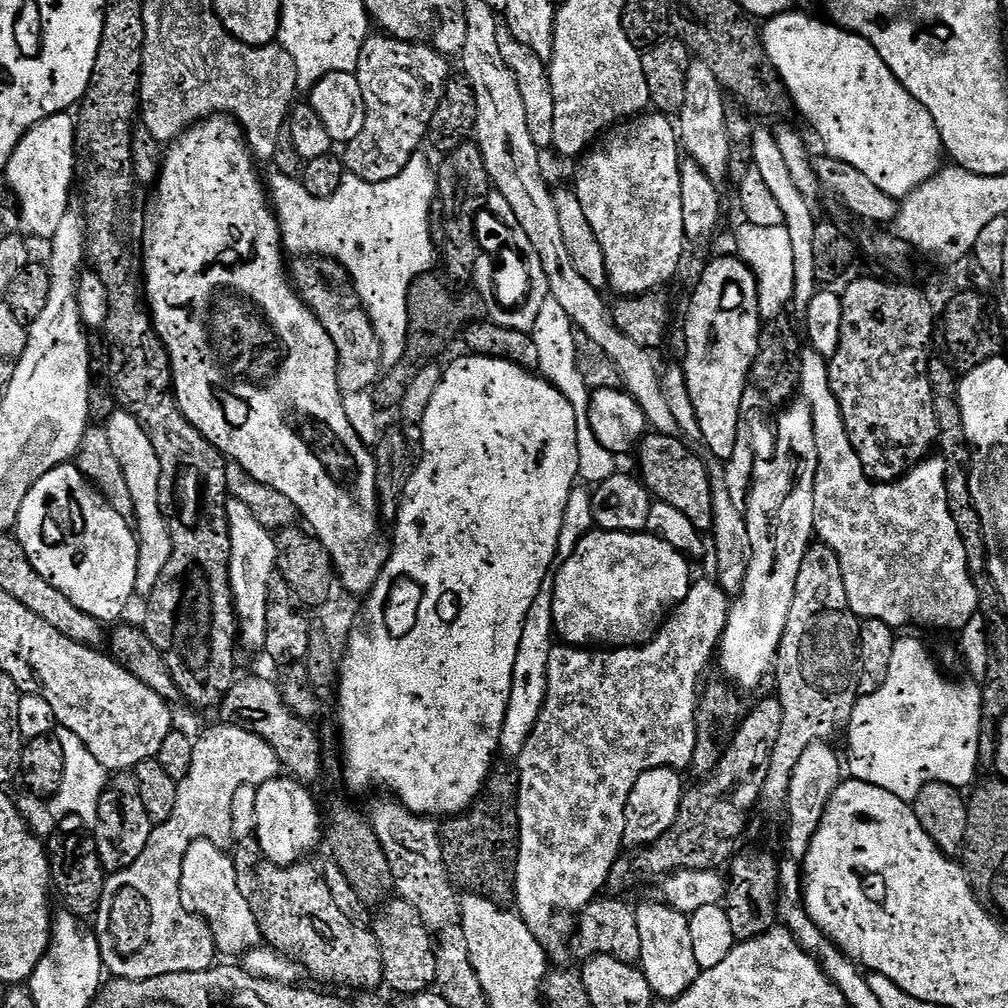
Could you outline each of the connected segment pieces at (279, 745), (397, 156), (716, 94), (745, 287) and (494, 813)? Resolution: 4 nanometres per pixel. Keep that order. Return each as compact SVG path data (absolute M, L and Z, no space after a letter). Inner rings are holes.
M252 676L249 680L237 679L224 700L218 705L220 720L225 724L233 724L239 728L258 734L274 750L280 760L280 767L291 779L299 780L305 786L321 779L320 774L320 742L321 733L311 728L305 717L296 715L284 701L279 687L268 680L259 680Z
M387 34L379 35L369 35L368 41L362 46L362 54L355 71L358 86L362 86L362 98L366 102L366 126L362 126L362 134L350 141L342 152L345 169L351 175L371 184L398 178L398 174L406 170L412 157L421 151L420 143L425 143L428 127L434 118L434 110L438 110L438 102L450 79L449 57L434 51L430 45L411 40L397 40Z
M699 58L693 59L686 74L686 102L678 113L678 139L683 155L698 162L712 182L720 186L728 180L730 138L726 138L726 93L718 78L714 78L714 70Z
M731 255L720 256L717 260L710 261L692 292L692 301L688 304L688 321L684 324L682 357L690 399L694 401L694 410L698 414L700 440L712 451L711 455L721 462L727 462L734 453L735 442L738 439L738 424L742 419L740 407L744 404L744 387L749 387L750 384L752 364L758 354L762 327L756 275L739 255Z
M497 763L495 767L493 767L490 775L488 775L488 781L485 782L484 791L482 793L483 798L477 800L467 812L459 813L443 821L440 829L440 841L442 842L442 858L444 859L444 865L448 871L448 876L452 879L457 889L463 890L465 893L473 896L484 896L486 899L493 900L495 904L501 906L508 906L511 905L516 898L516 863L518 862L518 854L520 853L520 815L516 809L515 799L520 795L520 773L515 763L504 763L508 764Z

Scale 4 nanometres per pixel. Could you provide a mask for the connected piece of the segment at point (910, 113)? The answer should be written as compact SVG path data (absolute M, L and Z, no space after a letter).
M800 11L783 12L780 16L771 17L765 23L768 25L763 25L762 28L766 54L776 68L776 72L780 75L780 81L784 83L789 96L792 97L793 105L797 109L813 108L814 111L820 112L820 140L824 143L825 149L823 151L827 155L833 156L836 160L850 162L850 166L854 166L854 170L862 170L862 174L866 174L866 178L871 178L874 186L878 186L878 190L886 190L886 194L897 198L909 196L911 192L918 190L918 186L922 186L930 177L941 171L942 168L940 156L942 157L944 152L944 143L940 140L940 131L934 122L934 118L930 118L928 111L900 85L898 78L894 78L890 66L886 66L886 62L882 62L878 50L874 50L874 46L869 40L861 36L855 36L853 32L847 32L845 28L840 28L837 24L831 23L827 19L824 19L825 21L815 20L814 17L807 16L806 13Z

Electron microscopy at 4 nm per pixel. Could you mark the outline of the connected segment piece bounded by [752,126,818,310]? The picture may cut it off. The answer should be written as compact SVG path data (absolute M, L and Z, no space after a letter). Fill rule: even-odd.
M757 127L754 134L754 158L752 163L758 170L758 174L762 174L762 179L766 182L766 187L770 189L770 194L774 194L774 199L778 202L778 206L782 206L782 214L784 215L784 229L790 234L790 247L794 250L794 294L792 299L795 307L800 307L800 310L807 309L808 304L816 297L818 291L818 281L816 279L816 271L814 270L814 230L818 223L818 216L812 213L809 197L802 194L802 190L798 190L798 186L794 184L794 178L790 178L790 169L786 166L786 158L782 154L781 147L776 141L775 131L770 127Z

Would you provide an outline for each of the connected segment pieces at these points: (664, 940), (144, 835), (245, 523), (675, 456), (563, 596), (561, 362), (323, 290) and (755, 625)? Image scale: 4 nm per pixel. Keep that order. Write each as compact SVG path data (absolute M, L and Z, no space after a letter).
M657 902L657 904L644 904L636 908L638 918L638 935L642 937L642 954L638 965L643 972L646 982L650 982L650 990L653 997L661 1001L677 1000L700 977L702 969L694 958L694 945L690 939L690 926L688 916L685 913L674 910L669 904Z
M135 771L115 773L98 802L98 818L94 825L98 854L105 873L121 872L126 870L126 866L134 866L142 850L146 850L146 842L150 842L153 827L150 814L146 814L146 805L142 802L142 793L138 791Z
M229 499L228 525L230 526L230 566L228 577L232 587L232 605L236 608L238 640L248 648L263 649L266 642L266 620L270 582L277 575L276 537L250 514L244 503Z
M649 431L638 445L638 476L659 503L674 506L674 510L682 510L682 514L694 522L700 533L708 534L712 531L712 480L708 477L707 463L703 459L700 461L687 446L680 436Z
M593 530L583 536L574 550L559 565L552 591L552 626L568 646L607 646L635 648L647 644L660 631L670 610L681 604L692 589L694 575L688 569L689 561L674 546L660 537L644 532L602 532Z
M549 298L542 304L531 333L534 338L534 346L538 346L539 375L555 386L566 398L566 402L570 402L570 406L574 406L576 433L578 434L579 479L585 485L595 486L606 482L606 478L616 475L618 460L610 450L606 450L606 446L602 446L602 442L598 442L598 438L594 438L594 430L590 428L588 407L592 401L592 392L586 386L586 378L582 378L582 370L578 370L576 347L574 346L576 331L570 314L566 314L566 310L562 310L562 306L558 306L556 300Z
M299 257L290 268L290 278L304 304L322 322L330 334L339 358L338 382L342 394L369 391L379 380L383 360L381 343L374 332L373 322L361 302L348 271L336 260L324 257Z
M800 398L781 412L784 413L776 424L780 468L772 468L769 472L756 470L752 476L744 512L752 547L748 573L738 594L740 601L729 607L724 635L718 645L721 670L740 688L758 687L764 675L773 671L780 639L790 618L790 602L794 602L798 570L802 570L802 558L806 558L816 531L814 490L820 459L814 442L812 411L807 401Z

